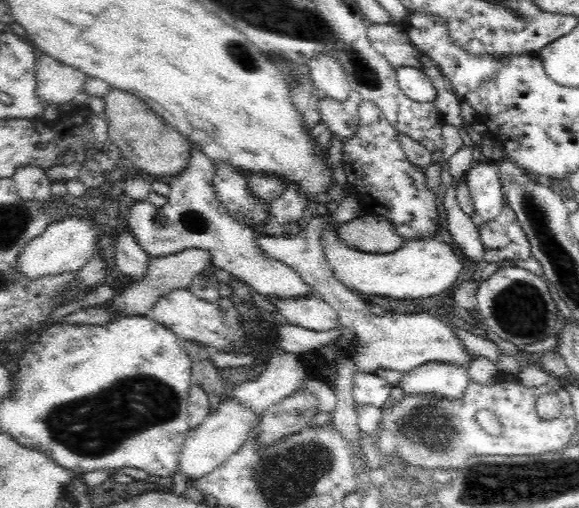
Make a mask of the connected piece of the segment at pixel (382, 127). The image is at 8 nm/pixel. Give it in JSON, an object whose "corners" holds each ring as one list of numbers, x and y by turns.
{"corners":[[365,101,359,108,359,128,355,136,351,136,343,144,342,165,347,182,363,206,364,214,386,216,395,226,399,236,412,241,415,239,434,238,439,232,439,215,437,198,433,189,425,185,425,170,415,167,407,160,403,145,399,143,399,133,386,119,386,115,373,102]]}

